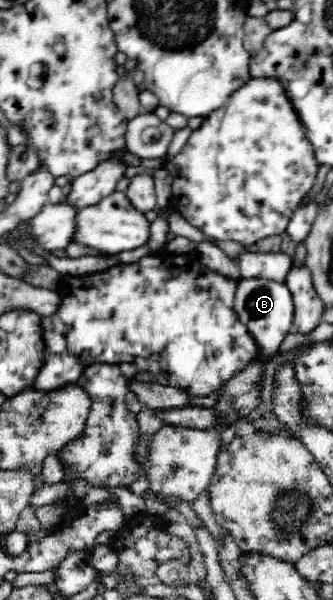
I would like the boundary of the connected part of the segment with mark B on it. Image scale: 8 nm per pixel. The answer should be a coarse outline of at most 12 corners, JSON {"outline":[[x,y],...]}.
{"outline":[[241,278],[234,310],[260,349],[293,329],[288,287]]}

